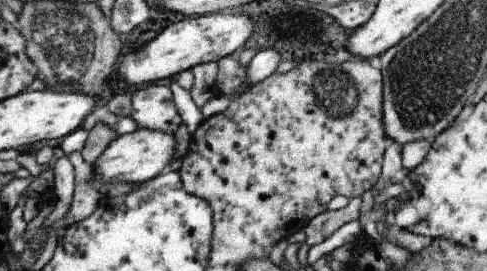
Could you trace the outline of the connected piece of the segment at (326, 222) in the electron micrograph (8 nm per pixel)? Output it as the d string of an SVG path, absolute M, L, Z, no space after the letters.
M349 205L343 211L327 211L317 215L305 228L306 243L309 247L323 243L341 226L359 220L359 205Z

